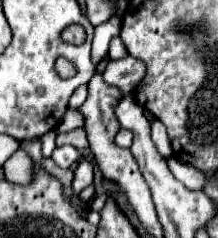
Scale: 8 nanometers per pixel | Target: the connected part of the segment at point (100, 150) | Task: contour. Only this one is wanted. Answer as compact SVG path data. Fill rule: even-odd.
M94 72L94 76L88 82L88 100L78 108L78 112L84 116L84 130L88 132L90 148L92 148L92 154L94 154L96 164L102 170L102 174L106 178L118 182L122 192L128 196L128 202L132 204L132 208L154 208L150 188L138 168L138 162L134 160L132 152L128 148L120 148L114 144L114 130L118 126L118 122L114 118L114 104L116 104L116 100L121 100L122 96L124 94L118 88L108 86L102 80L102 72Z

